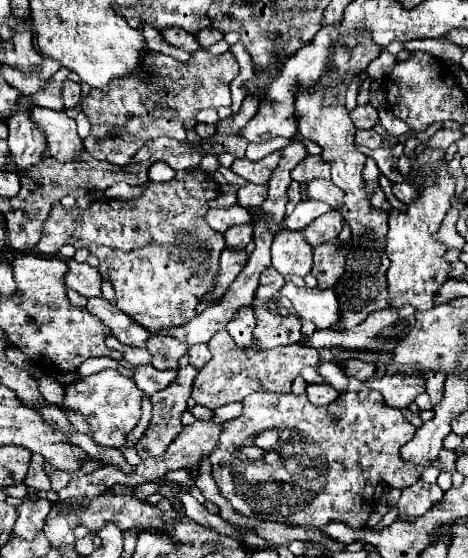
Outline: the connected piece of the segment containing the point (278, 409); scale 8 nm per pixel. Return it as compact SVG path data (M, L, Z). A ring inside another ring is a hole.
M349 379L349 391L339 397L339 401L317 407L313 405L307 395L279 395L279 393L253 393L243 399L243 413L237 419L231 419L225 423L225 431L221 433L219 445L209 455L211 461L211 475L221 491L221 495L231 503L231 507L253 519L261 521L279 521L287 525L311 525L311 527L327 527L333 521L349 523L353 529L363 529L369 515L371 515L371 499L375 493L375 487L379 481L389 483L391 487L405 489L421 479L421 467L409 467L399 459L399 449L415 435L415 427L405 421L403 413L399 409L391 409L383 403L383 395L379 391L373 391L365 387L359 379ZM267 429L289 429L305 433L313 443L323 447L323 469L303 469L303 477L287 477L287 469L257 469L257 463L247 461L245 453L241 453L243 447L253 445L253 439L257 433Z

